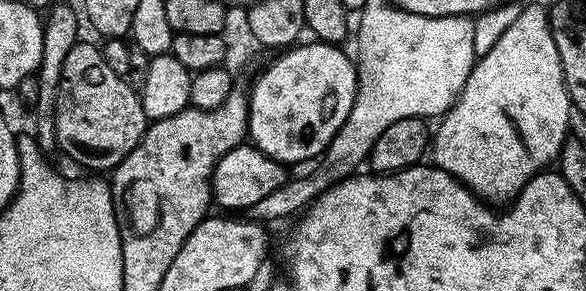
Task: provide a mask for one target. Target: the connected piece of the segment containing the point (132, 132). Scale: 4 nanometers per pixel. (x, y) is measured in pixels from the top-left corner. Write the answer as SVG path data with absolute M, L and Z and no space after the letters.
M77 42L70 54L66 54L66 62L62 62L62 78L58 82L56 142L59 151L84 168L111 170L138 146L149 123L138 92L129 86L125 77L110 70L103 51L92 44Z

